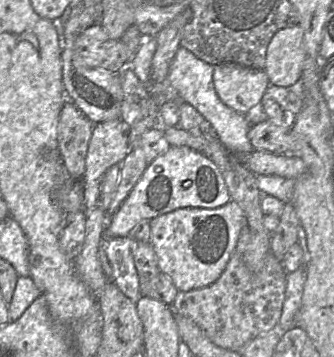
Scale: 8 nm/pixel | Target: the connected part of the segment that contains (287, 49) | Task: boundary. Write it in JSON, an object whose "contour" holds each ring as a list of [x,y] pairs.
{"contour":[[[299,25],[277,31],[266,55],[265,71],[269,83],[278,87],[297,83],[303,74],[305,58],[304,31]]]}

